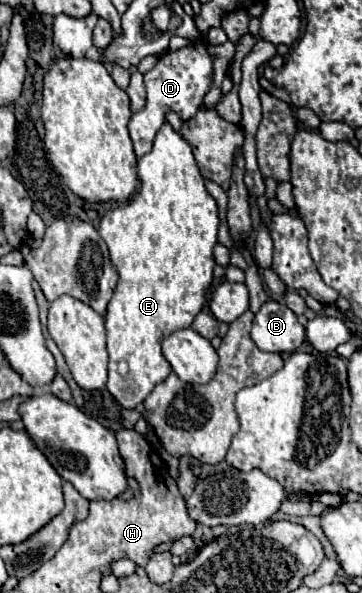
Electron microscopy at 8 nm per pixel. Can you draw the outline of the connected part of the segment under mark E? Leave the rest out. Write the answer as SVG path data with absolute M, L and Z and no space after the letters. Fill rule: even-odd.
M169 123L157 131L151 153L139 159L139 181L141 189L135 199L105 213L99 227L99 235L109 247L111 265L119 273L117 287L105 313L109 351L107 389L125 409L135 409L139 403L143 403L153 387L165 381L171 373L169 361L161 355L161 341L165 335L189 327L195 315L203 309L213 283L213 247L217 243L219 229L217 203L205 189L191 147L181 133L173 131Z

